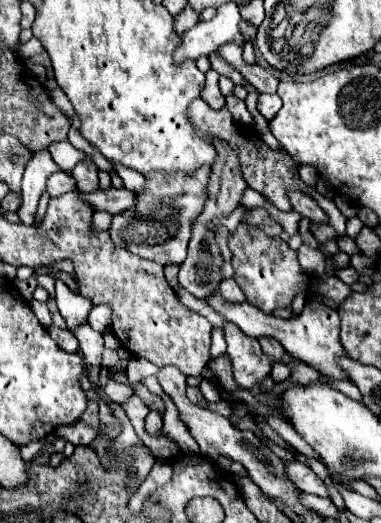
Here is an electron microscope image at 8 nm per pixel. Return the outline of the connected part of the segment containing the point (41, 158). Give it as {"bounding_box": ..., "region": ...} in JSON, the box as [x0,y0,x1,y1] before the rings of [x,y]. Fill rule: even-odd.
{"bounding_box":[16,150,58,226],"region":[[[46,150],[36,152],[30,158],[30,162],[26,164],[24,178],[22,178],[22,206],[16,212],[22,224],[26,224],[26,226],[34,224],[38,200],[46,188],[46,178],[50,174],[54,174],[56,170],[58,170],[58,166],[54,164],[54,160],[50,158],[50,154]]]}

